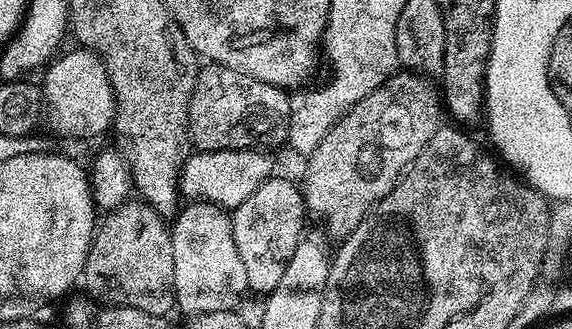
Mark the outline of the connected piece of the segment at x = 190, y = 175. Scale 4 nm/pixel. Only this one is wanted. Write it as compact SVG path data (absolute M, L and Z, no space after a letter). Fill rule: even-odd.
M241 148L240 150L195 151L187 156L182 167L180 192L187 201L209 200L221 208L233 210L249 198L269 176L275 175L276 168L266 150Z

